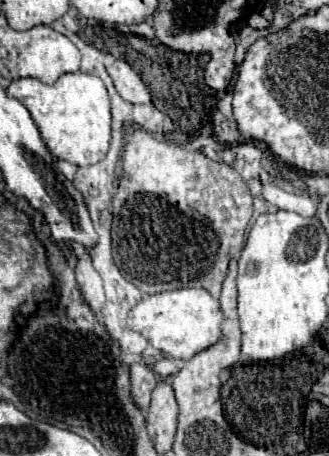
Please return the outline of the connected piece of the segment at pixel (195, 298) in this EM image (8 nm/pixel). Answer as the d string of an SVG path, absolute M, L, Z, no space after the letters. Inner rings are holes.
M181 288L147 296L139 300L127 316L127 324L131 330L143 334L153 348L159 348L175 360L189 360L203 348L215 344L221 336L221 322L223 314L219 308L219 300L215 300L209 292L195 288Z

